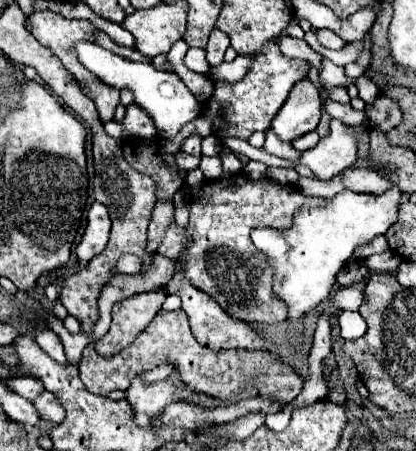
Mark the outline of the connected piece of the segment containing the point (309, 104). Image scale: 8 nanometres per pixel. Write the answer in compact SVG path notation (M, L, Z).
M301 79L293 85L289 99L275 115L271 127L283 141L293 141L309 131L315 131L321 119L321 97L319 89L309 81Z

